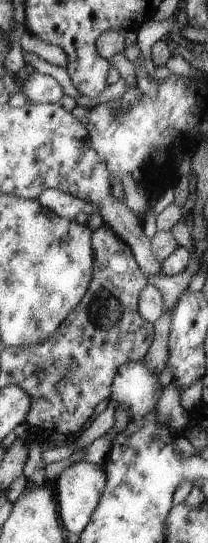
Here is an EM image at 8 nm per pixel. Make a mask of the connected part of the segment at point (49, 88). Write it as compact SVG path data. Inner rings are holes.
M33 71L22 85L21 91L33 104L58 104L63 99L63 88L52 77Z

